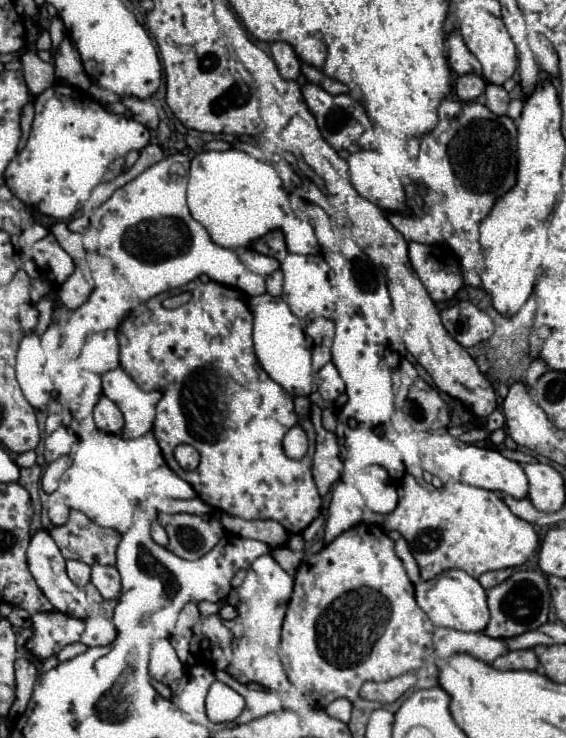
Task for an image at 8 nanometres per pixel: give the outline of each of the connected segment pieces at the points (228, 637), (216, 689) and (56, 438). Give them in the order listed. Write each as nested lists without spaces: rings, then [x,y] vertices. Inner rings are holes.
[[[210,616],[206,620],[202,620],[200,624],[200,632],[210,640],[212,646],[216,648],[230,648],[234,634],[222,624],[222,620],[218,616]]]
[[[216,682],[212,688],[209,688],[206,702],[206,712],[210,722],[232,722],[240,716],[240,712],[244,710],[244,700],[238,692],[234,692],[230,686]]]
[[[64,426],[58,428],[56,432],[48,434],[46,442],[44,442],[44,458],[46,458],[46,462],[54,462],[58,456],[68,454],[74,438],[76,438],[74,432],[70,428],[64,428]]]

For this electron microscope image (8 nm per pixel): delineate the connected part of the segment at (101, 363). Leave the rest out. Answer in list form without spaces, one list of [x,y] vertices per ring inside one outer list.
[[[114,330],[96,332],[84,344],[84,370],[104,374],[118,366],[118,340]]]

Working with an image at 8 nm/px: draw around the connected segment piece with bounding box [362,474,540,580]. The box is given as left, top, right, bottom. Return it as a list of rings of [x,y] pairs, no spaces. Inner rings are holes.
[[[410,474],[402,478],[398,506],[390,514],[364,510],[362,520],[382,524],[384,530],[398,530],[410,544],[422,580],[432,580],[452,568],[460,568],[472,578],[478,578],[490,570],[522,566],[540,546],[532,524],[514,516],[496,492],[454,482],[440,490],[428,490]]]

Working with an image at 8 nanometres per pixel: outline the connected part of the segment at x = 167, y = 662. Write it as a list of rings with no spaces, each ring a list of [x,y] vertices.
[[[168,640],[152,642],[150,650],[150,676],[160,682],[172,682],[182,676],[182,662],[178,660]]]

